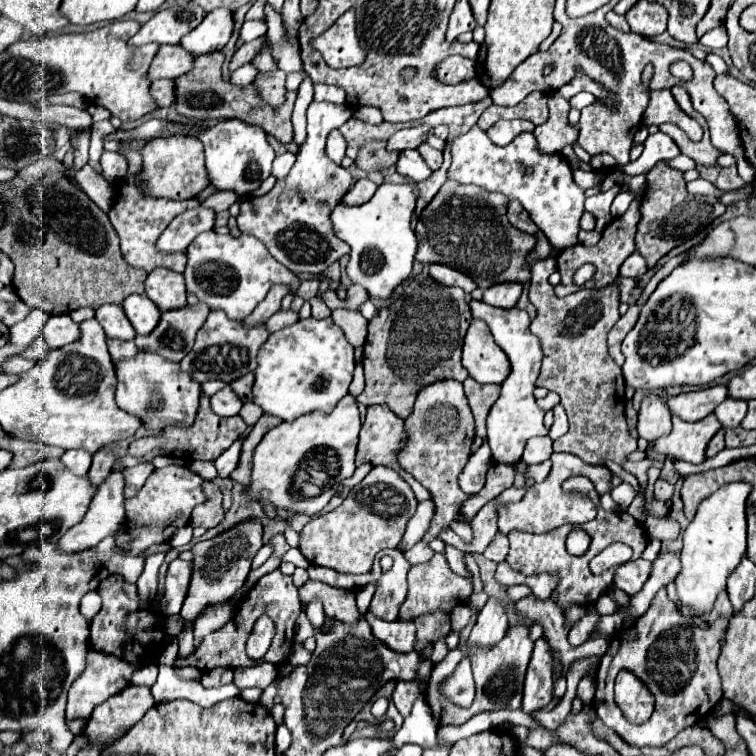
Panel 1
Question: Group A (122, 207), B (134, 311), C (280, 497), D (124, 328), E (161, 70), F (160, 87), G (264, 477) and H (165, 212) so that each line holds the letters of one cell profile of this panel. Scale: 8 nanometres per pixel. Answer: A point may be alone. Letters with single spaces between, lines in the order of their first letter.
A H
B
C G
D
E
F

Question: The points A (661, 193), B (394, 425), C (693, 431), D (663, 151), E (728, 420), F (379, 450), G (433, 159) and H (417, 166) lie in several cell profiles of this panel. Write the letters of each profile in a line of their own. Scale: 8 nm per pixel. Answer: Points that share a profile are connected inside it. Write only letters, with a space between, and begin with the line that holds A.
A
B F
C
D
E
G
H

